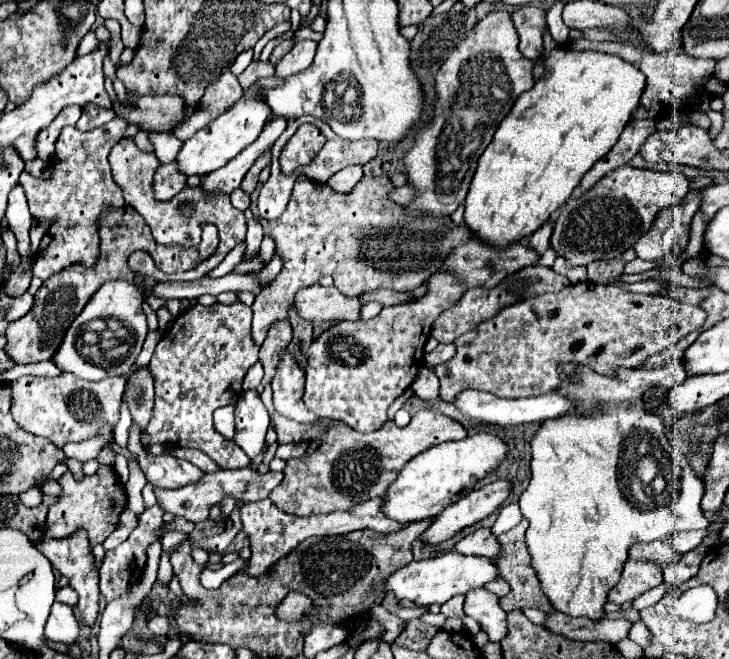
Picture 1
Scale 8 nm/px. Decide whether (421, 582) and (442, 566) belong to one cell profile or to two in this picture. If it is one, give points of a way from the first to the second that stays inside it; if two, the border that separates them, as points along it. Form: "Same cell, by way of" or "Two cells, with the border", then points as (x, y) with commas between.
Same cell, by way of (431, 576)

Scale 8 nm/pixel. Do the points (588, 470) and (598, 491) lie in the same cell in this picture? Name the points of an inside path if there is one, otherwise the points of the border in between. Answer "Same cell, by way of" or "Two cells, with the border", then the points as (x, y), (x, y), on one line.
Same cell, by way of (593, 481)

